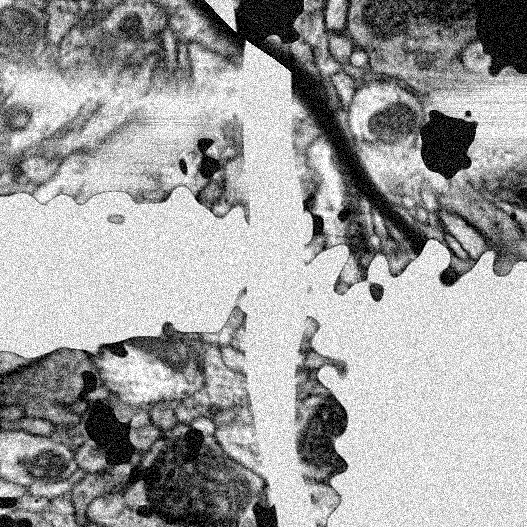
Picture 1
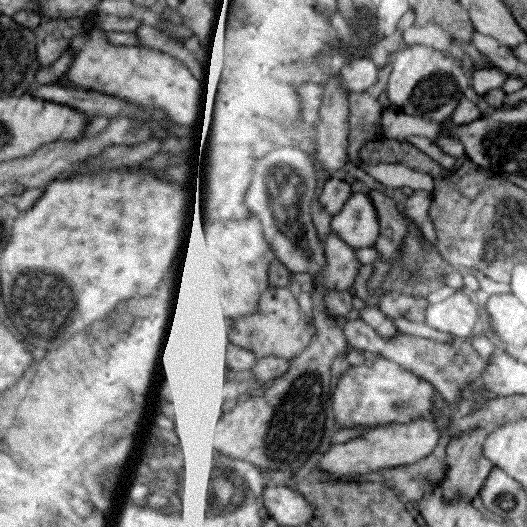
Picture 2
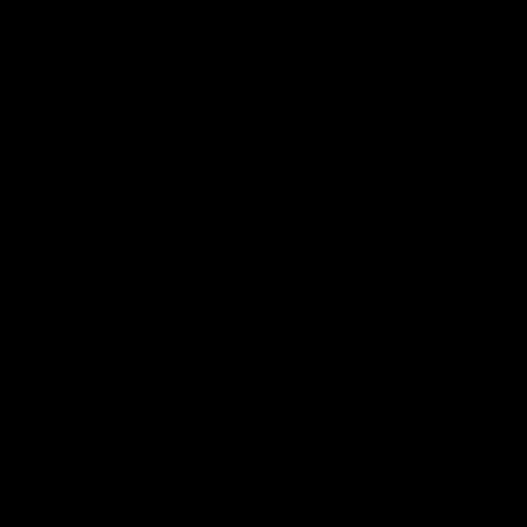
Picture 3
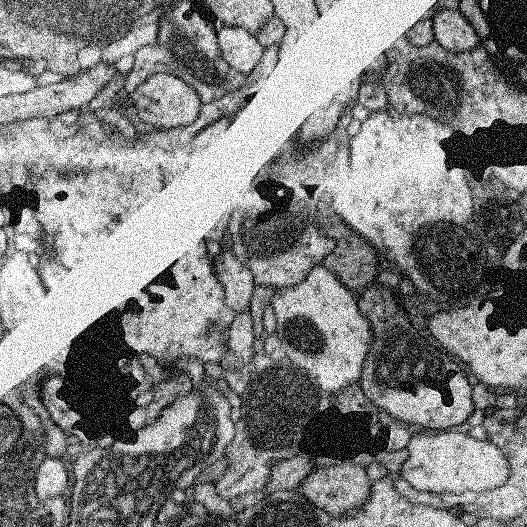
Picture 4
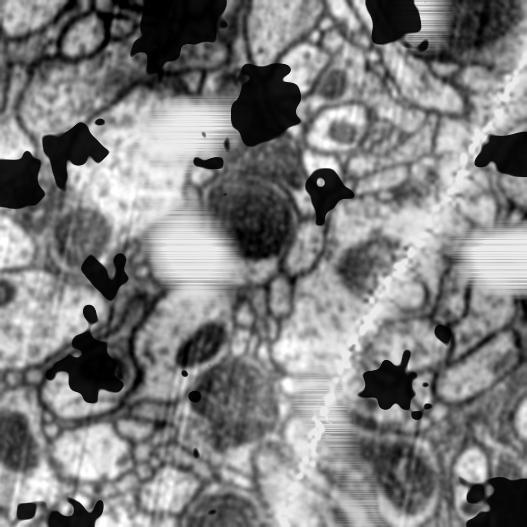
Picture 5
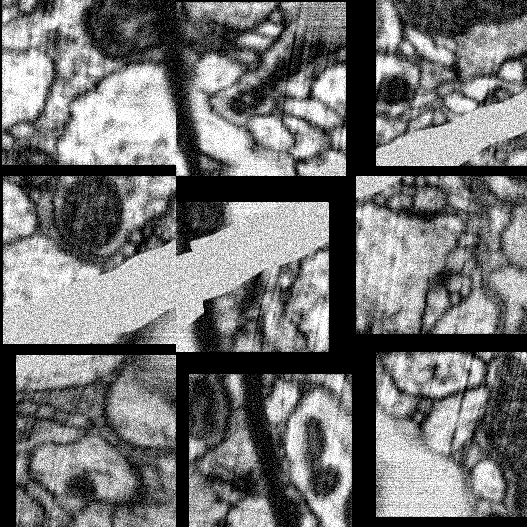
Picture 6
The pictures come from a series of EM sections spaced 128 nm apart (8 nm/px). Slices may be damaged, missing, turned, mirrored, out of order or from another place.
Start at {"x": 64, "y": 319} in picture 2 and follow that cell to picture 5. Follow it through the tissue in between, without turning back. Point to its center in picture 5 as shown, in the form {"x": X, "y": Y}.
{"x": 126, "y": 173}

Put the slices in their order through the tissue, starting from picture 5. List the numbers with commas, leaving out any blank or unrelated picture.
5, 4, 6, 1, 2

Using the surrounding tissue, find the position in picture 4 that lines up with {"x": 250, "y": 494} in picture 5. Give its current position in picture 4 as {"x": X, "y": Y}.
{"x": 272, "y": 499}

